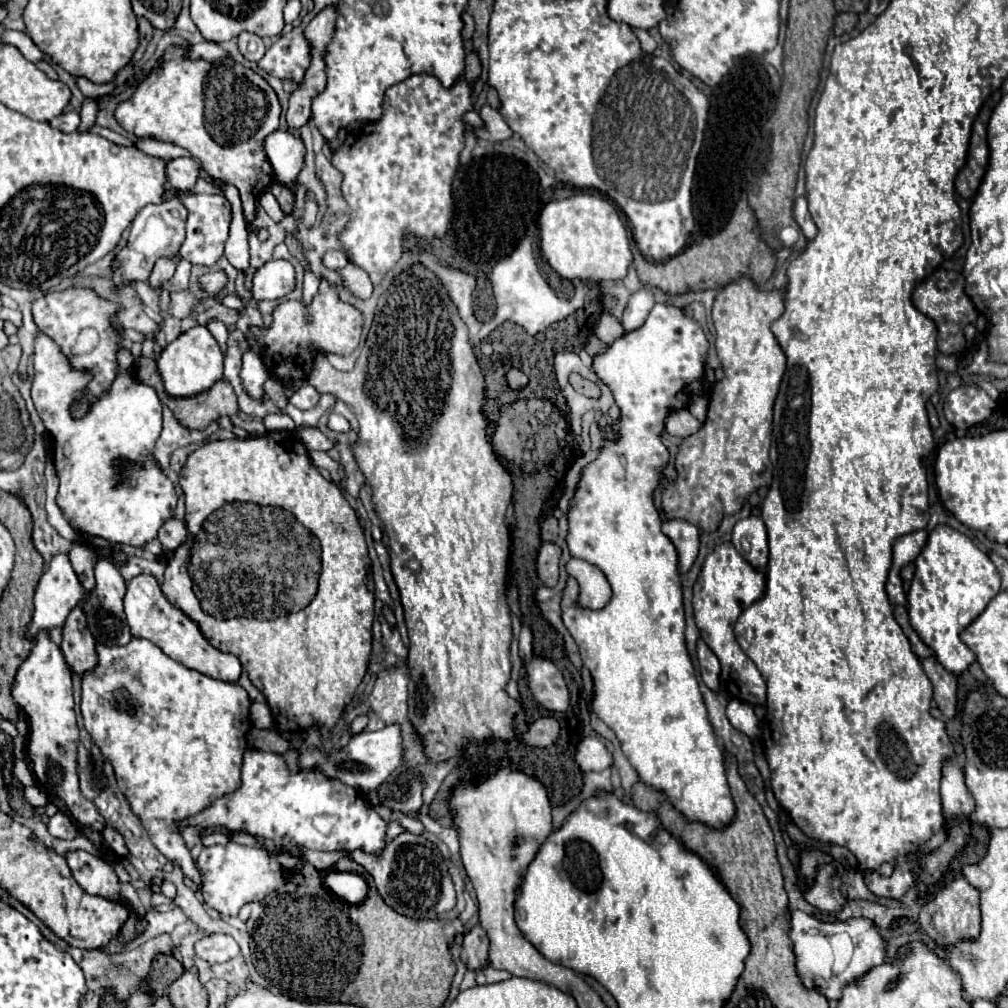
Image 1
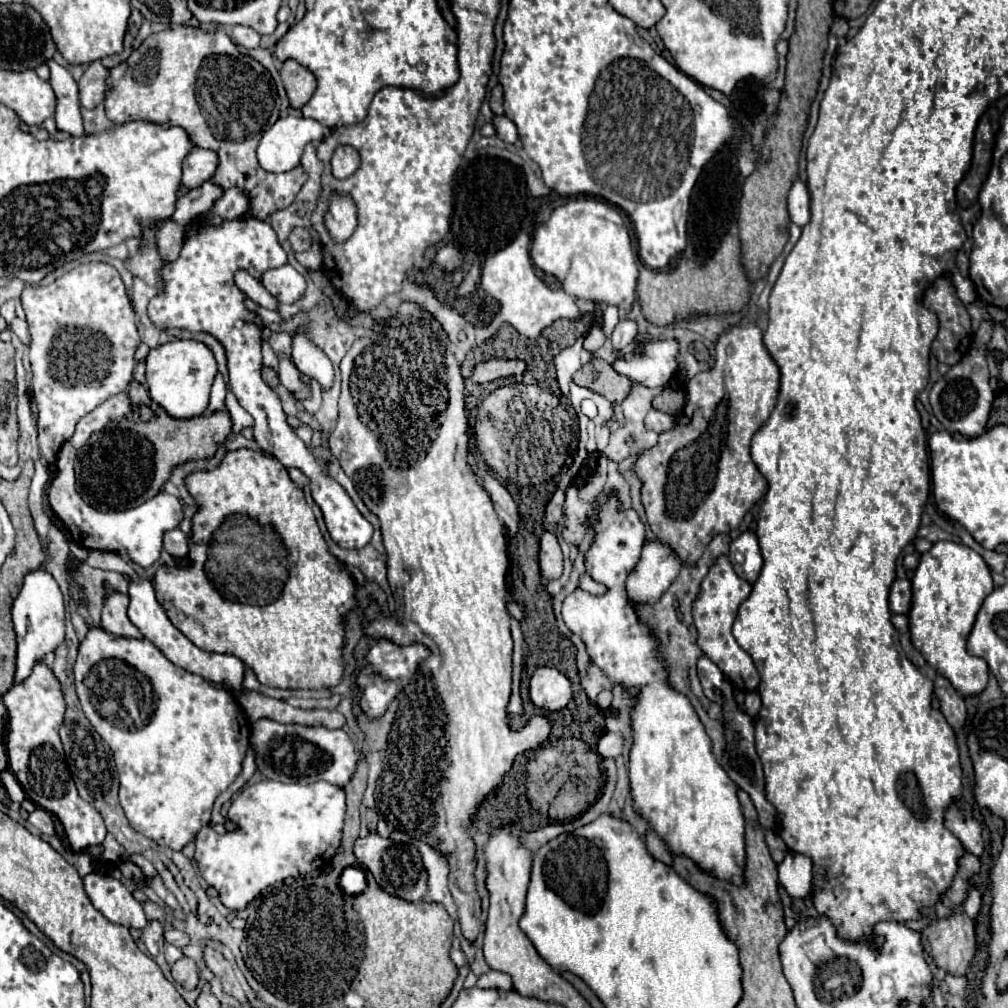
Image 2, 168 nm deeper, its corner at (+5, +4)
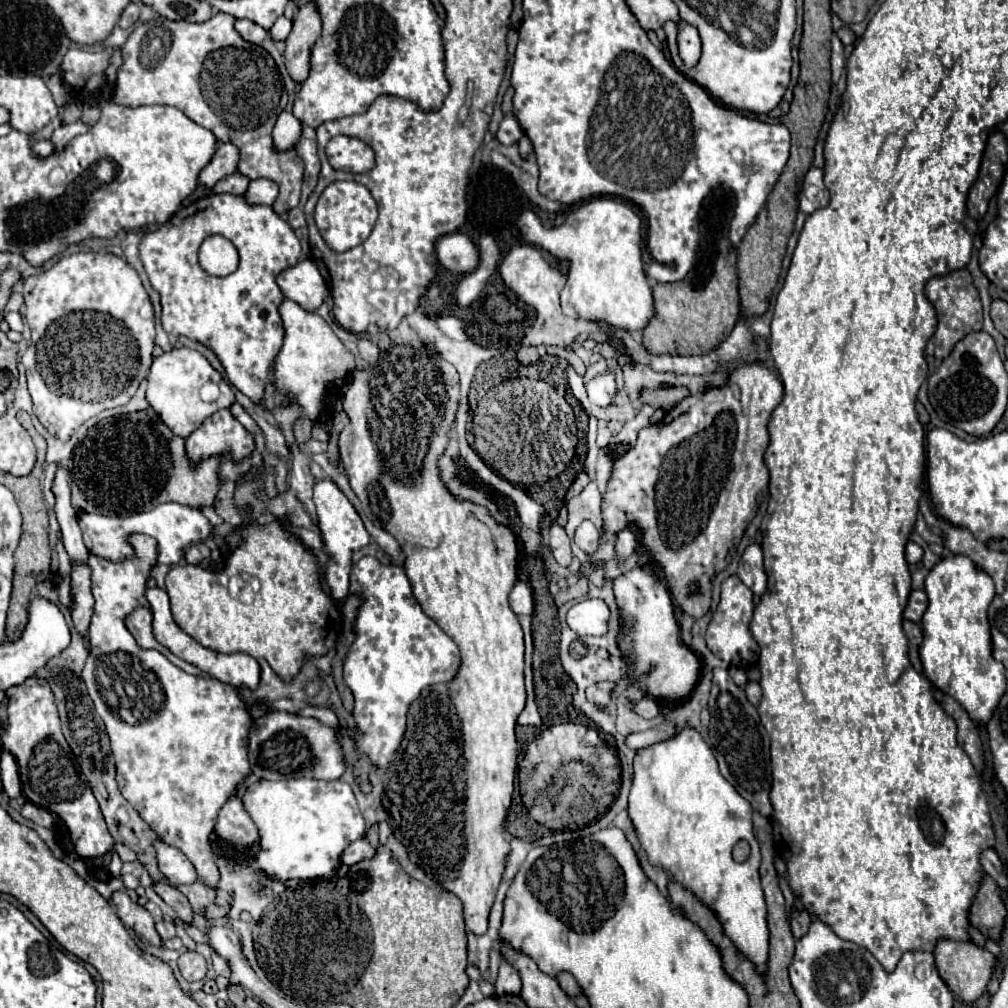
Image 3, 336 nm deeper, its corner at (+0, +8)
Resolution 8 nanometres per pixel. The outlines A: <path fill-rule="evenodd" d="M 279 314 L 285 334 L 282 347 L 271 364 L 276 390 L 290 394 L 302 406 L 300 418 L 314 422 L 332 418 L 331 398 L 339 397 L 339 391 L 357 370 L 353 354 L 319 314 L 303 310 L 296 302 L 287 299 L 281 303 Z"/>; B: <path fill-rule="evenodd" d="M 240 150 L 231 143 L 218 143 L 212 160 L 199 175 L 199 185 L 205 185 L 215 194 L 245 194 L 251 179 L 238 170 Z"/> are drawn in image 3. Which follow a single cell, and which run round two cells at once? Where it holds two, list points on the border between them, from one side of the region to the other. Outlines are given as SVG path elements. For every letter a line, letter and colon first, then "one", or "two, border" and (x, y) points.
A: one
B: two, border (236, 172), (220, 179), (210, 190)

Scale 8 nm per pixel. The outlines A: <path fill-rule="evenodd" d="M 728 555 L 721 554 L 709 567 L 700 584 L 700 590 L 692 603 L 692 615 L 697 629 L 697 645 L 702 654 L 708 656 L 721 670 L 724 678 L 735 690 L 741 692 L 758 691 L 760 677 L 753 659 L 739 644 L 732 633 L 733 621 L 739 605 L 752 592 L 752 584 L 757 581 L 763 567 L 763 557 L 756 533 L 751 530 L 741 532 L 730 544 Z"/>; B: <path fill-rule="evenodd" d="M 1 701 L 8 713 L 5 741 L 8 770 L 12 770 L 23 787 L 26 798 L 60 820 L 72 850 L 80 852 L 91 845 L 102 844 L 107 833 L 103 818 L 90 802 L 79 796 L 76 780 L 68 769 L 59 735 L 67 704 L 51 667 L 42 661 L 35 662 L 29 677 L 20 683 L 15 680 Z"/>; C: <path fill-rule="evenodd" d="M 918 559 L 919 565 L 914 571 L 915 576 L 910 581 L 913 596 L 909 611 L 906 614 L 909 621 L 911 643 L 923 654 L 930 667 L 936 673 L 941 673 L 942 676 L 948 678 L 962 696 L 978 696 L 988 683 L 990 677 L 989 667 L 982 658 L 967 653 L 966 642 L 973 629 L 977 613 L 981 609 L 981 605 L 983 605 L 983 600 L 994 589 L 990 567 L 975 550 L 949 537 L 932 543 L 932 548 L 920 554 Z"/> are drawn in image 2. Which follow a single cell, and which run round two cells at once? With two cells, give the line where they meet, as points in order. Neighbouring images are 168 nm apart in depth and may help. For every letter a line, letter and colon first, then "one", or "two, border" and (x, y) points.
A: two, border (728, 555), (727, 558), (734, 570), (751, 585)
B: one
C: one

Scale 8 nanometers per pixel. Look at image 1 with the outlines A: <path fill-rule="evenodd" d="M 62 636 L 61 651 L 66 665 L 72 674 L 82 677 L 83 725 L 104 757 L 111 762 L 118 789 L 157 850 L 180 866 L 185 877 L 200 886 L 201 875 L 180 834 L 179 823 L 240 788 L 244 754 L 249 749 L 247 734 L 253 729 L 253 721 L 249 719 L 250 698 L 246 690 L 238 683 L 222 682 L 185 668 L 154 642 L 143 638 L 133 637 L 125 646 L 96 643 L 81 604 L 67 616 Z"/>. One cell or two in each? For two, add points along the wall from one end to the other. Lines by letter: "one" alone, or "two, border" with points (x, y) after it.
A: two, border (97, 643), (95, 646), (95, 665), (91, 669), (86, 670), (82, 676)

